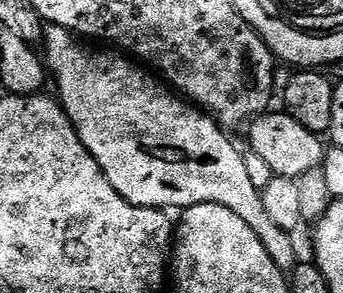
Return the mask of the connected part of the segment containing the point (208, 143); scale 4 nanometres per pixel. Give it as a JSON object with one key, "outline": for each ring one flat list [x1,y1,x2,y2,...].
{"outline":[[46,25,44,44,43,58,52,81,53,78,57,81,56,93,61,105,65,107,65,115,71,119,81,142,91,152,91,156,107,176,111,188,115,188,119,196,136,206,166,212,180,212,195,204,223,204,223,208,231,208,231,212,241,217,251,228,251,232,255,232,255,236,263,240,267,256,275,260,282,272,292,271,297,266,299,257,297,246,293,243,294,235,279,228,279,224,275,224,275,220,267,216,261,190,253,183,253,174,249,171,244,156,225,135,228,133,208,113,202,112,196,105,166,88,144,65,138,64,132,57,121,52,108,54,105,50,88,50,87,47,80,46,85,44,79,41,78,35,72,34,67,28]]}

